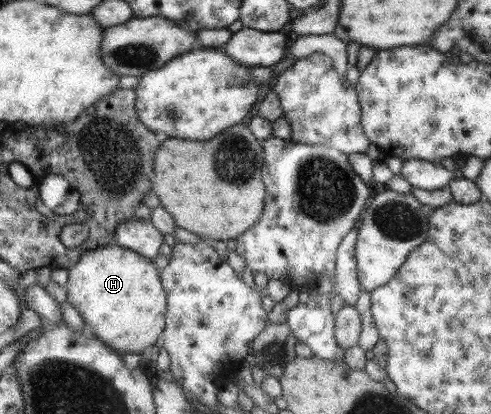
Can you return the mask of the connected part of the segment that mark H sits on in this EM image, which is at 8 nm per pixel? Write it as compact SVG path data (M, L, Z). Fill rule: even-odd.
M111 243L97 246L92 250L84 251L78 257L78 261L67 268L66 301L78 312L82 321L90 329L92 328L94 336L100 338L100 342L104 342L104 346L108 346L118 354L140 355L146 348L154 346L164 328L166 294L158 279L157 271L152 261L131 250Z

